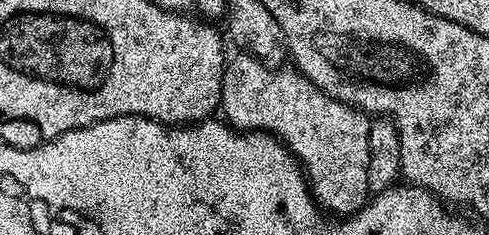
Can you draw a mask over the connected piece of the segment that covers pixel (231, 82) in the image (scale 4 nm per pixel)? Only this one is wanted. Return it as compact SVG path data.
M248 54L236 55L228 57L223 74L219 108L222 113L225 111L224 119L238 130L269 132L277 137L301 161L301 167L305 169L311 185L313 199L322 209L341 218L358 213L370 195L367 182L367 162L371 150L370 117L352 104L345 104L334 96L328 96L301 71L292 67L270 66L266 61L256 60Z

